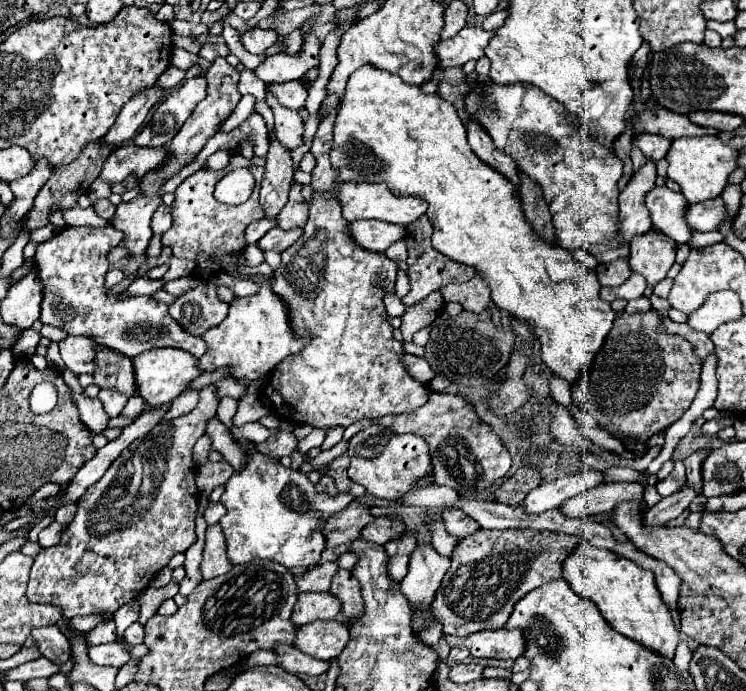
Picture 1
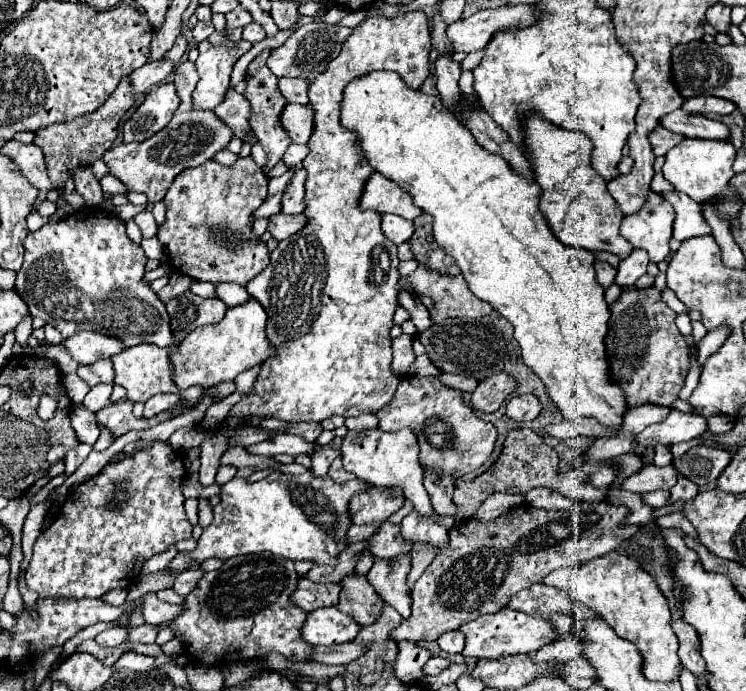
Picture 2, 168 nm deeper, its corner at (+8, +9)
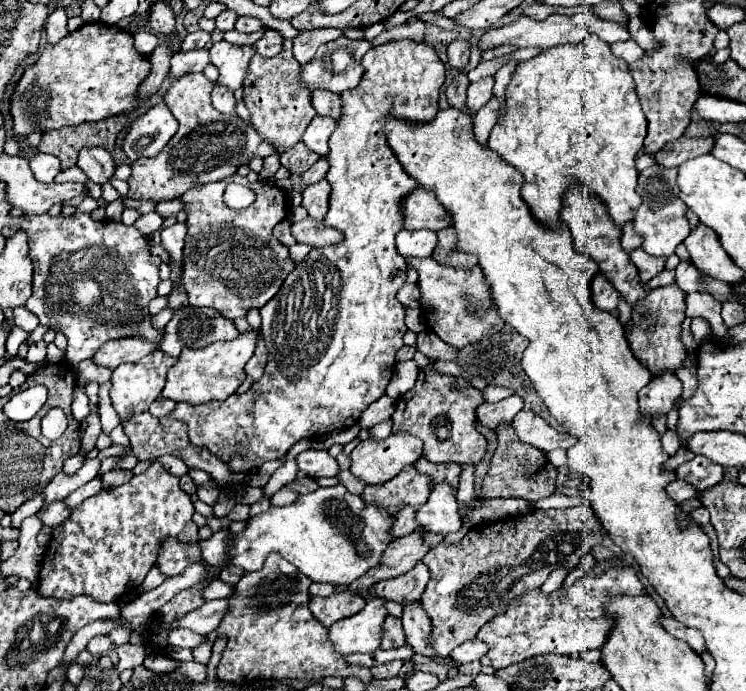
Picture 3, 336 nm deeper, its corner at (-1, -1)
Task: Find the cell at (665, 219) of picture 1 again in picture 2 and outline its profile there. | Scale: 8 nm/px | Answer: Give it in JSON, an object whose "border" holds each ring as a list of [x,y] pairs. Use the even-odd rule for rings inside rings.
{"border":[[[672,190],[672,192],[664,192],[660,194],[664,198],[664,202],[668,202],[674,212],[676,212],[676,220],[674,220],[674,238],[676,240],[686,240],[692,236],[700,236],[700,234],[712,234],[710,226],[706,224],[700,206],[688,198],[684,192]]]}

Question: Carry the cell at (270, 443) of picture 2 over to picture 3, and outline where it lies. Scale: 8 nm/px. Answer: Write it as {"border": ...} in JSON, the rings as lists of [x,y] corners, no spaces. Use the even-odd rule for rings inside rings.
{"border":[[[305,450],[297,456],[299,470],[305,470],[311,478],[331,478],[339,474],[339,464],[327,450]]]}

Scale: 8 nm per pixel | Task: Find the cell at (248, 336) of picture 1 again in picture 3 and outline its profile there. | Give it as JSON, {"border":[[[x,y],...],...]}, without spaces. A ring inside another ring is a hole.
{"border":[[[257,332],[241,334],[237,340],[231,342],[213,342],[211,346],[205,346],[201,350],[189,350],[185,348],[179,354],[179,360],[169,370],[167,384],[161,392],[163,398],[169,398],[173,402],[189,402],[189,404],[205,404],[211,400],[225,400],[243,384],[245,380],[245,364],[255,352],[255,340]]]}

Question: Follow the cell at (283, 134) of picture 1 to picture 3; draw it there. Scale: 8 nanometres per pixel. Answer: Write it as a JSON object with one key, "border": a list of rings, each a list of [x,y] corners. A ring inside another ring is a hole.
{"border":[[[315,116],[309,124],[309,128],[303,134],[303,142],[309,150],[317,152],[319,156],[325,156],[329,152],[329,138],[333,134],[333,130],[337,128],[337,120],[327,118],[327,116]]]}

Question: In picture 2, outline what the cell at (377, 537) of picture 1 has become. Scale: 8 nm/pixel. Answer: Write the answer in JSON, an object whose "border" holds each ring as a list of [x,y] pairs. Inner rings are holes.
{"border":[[[382,522],[380,528],[376,530],[376,534],[372,534],[368,540],[368,550],[376,556],[376,558],[394,558],[396,554],[404,554],[410,552],[408,542],[404,542],[400,538],[400,526],[392,524],[392,522]]]}

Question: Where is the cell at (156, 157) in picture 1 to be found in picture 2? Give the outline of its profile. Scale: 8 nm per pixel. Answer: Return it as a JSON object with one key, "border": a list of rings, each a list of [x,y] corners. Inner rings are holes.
{"border":[[[184,60],[176,66],[174,70],[174,84],[180,96],[180,108],[176,110],[172,122],[160,130],[158,134],[154,134],[152,138],[144,140],[144,142],[122,142],[118,146],[112,146],[110,150],[106,150],[104,154],[104,162],[110,170],[110,174],[114,174],[118,180],[122,180],[126,184],[128,190],[132,192],[144,192],[150,200],[150,204],[154,204],[156,200],[162,200],[168,186],[172,184],[172,180],[188,168],[200,166],[206,160],[212,160],[212,156],[222,150],[230,138],[234,136],[228,126],[224,126],[224,122],[220,122],[216,118],[214,112],[208,110],[192,110],[192,90],[196,88],[198,82],[198,74],[194,68],[194,62]]]}

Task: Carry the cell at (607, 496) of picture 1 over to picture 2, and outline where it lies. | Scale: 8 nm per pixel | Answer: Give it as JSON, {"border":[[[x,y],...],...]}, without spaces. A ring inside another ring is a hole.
{"border":[[[654,464],[644,466],[640,472],[624,478],[620,488],[628,492],[652,492],[652,490],[670,490],[676,484],[676,470],[674,466],[658,468]]]}

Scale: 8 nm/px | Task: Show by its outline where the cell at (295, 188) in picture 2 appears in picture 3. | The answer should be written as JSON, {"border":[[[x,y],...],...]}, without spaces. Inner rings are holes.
{"border":[[[321,180],[303,192],[303,208],[309,212],[311,218],[315,220],[325,218],[329,210],[329,194],[331,194],[331,184],[327,180]]]}

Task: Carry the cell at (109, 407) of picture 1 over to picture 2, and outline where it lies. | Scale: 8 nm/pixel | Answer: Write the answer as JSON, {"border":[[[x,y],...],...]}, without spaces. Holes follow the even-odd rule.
{"border":[[[100,360],[100,362],[94,362],[90,366],[80,366],[78,376],[88,386],[96,386],[96,384],[102,384],[102,382],[112,384],[114,382],[114,366],[112,366],[110,360]]]}

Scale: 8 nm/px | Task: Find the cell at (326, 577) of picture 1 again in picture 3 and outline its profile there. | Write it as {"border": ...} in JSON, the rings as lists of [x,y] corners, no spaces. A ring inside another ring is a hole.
{"border":[[[417,528],[415,532],[399,538],[397,544],[385,552],[385,568],[373,568],[373,572],[367,572],[361,580],[357,580],[357,584],[351,584],[349,590],[355,592],[359,588],[371,588],[379,580],[389,580],[409,572],[431,550],[431,546],[423,540],[423,534],[425,528]]]}

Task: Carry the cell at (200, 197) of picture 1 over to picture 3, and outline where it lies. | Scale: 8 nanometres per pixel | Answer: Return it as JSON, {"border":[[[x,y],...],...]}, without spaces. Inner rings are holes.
{"border":[[[235,176],[213,184],[201,184],[201,188],[193,188],[193,192],[185,192],[181,198],[185,202],[185,212],[189,214],[189,232],[183,248],[183,286],[189,294],[191,306],[211,306],[225,318],[235,320],[245,316],[251,308],[263,308],[281,290],[285,278],[295,268],[295,262],[289,258],[287,246],[283,246],[271,234],[275,224],[287,216],[287,192],[267,182],[251,184],[247,178],[241,178],[241,184],[249,186],[257,194],[257,200],[245,210],[233,210],[223,202],[223,192],[229,182],[235,182]]]}

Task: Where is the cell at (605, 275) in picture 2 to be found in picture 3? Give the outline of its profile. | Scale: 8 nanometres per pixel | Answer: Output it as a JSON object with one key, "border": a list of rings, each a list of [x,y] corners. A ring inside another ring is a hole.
{"border":[[[599,272],[593,280],[593,296],[591,296],[593,306],[597,306],[599,310],[611,312],[617,308],[619,296],[617,290],[613,288],[613,284],[609,284],[609,280],[605,280],[605,276]]]}

